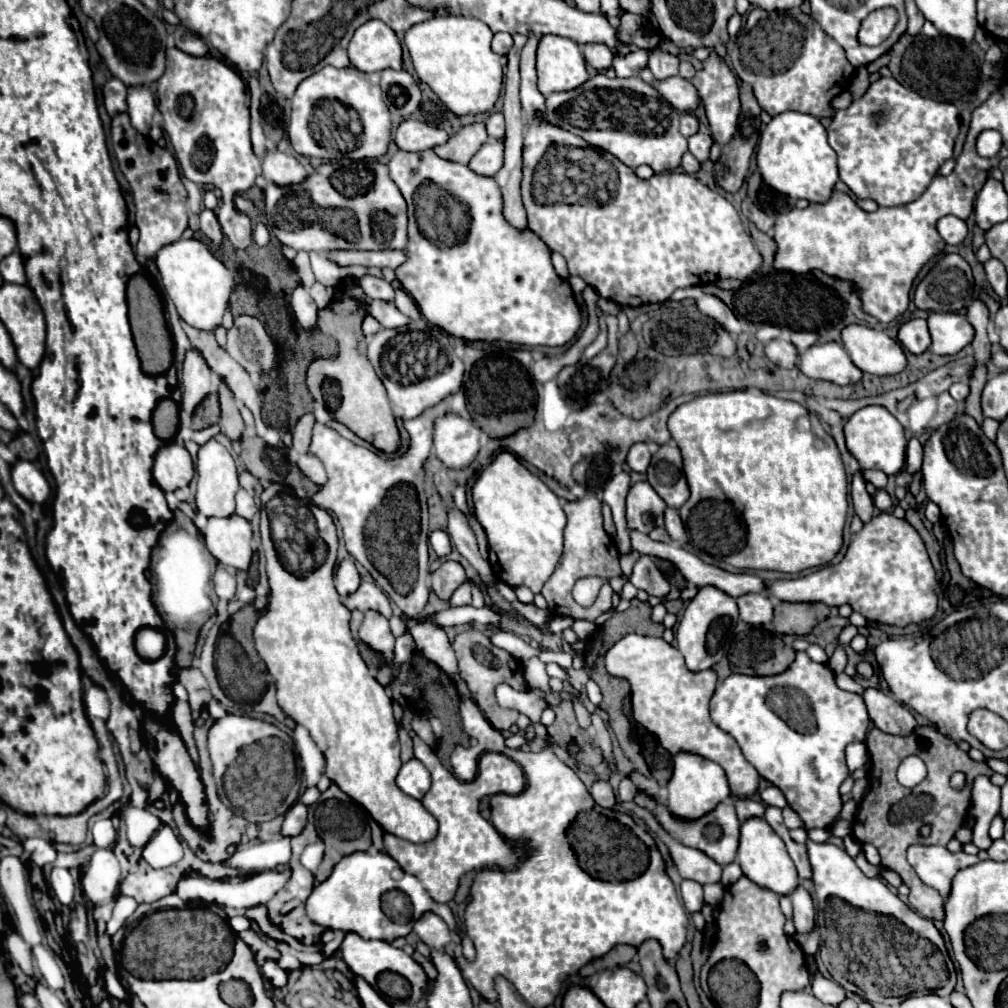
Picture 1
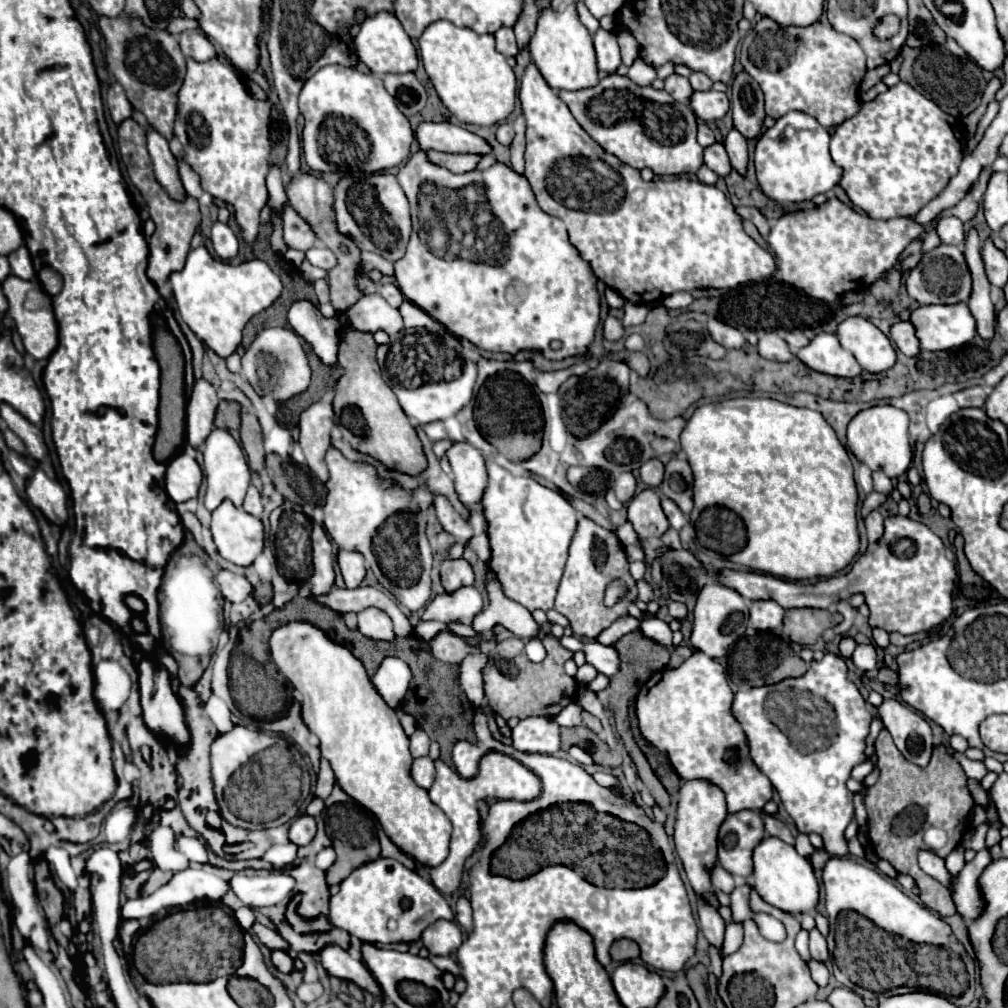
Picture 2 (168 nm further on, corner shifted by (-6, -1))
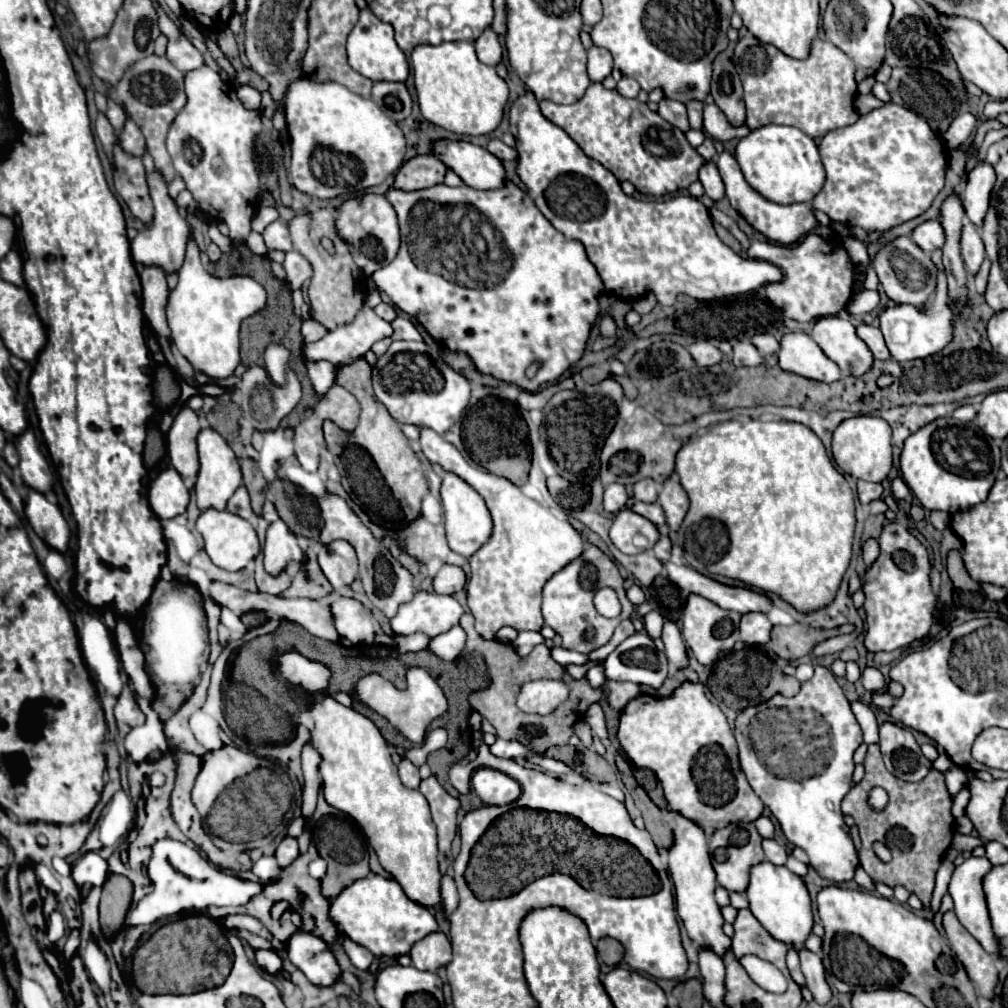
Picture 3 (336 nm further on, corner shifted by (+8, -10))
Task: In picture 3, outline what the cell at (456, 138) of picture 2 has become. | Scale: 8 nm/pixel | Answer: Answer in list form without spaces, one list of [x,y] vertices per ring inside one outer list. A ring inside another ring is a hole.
[[[438,139],[432,141],[432,151],[448,169],[456,171],[456,175],[474,189],[498,189],[504,183],[502,161],[484,147],[466,141]]]

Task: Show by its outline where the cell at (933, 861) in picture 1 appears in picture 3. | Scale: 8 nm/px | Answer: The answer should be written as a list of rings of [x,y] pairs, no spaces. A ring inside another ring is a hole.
[[[968,857],[962,865],[956,867],[952,881],[948,885],[948,893],[954,899],[954,915],[958,921],[968,929],[968,933],[988,951],[988,953],[998,953],[998,941],[994,939],[992,927],[990,927],[990,917],[986,909],[986,899],[982,891],[982,877],[992,869],[990,861],[986,857]]]

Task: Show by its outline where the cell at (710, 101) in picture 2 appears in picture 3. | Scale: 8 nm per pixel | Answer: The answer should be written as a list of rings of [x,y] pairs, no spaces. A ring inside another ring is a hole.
[[[704,105],[704,131],[718,141],[728,141],[732,137],[748,135],[748,127],[730,127],[724,113],[716,105]]]

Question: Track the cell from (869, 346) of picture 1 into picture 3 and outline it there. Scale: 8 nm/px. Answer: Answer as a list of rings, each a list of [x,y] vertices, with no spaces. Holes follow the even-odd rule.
[[[822,317],[812,327],[812,339],[840,367],[842,375],[862,377],[872,369],[874,357],[856,335],[856,327],[840,317]]]

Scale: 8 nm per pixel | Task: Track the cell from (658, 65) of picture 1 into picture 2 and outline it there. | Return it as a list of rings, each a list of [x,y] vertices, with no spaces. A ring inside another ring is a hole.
[[[672,74],[670,78],[664,80],[664,84],[666,84],[664,90],[666,90],[676,102],[690,104],[690,98],[692,98],[694,90],[692,90],[692,86],[690,86],[690,82],[688,82],[686,78],[682,78],[682,76],[678,76],[678,74]]]

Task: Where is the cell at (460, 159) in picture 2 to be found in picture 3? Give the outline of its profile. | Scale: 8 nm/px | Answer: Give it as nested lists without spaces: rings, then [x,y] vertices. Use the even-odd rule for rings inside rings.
[[[418,155],[400,167],[392,187],[404,189],[404,191],[426,189],[442,183],[446,171],[448,167],[442,161],[438,161],[434,155]]]

